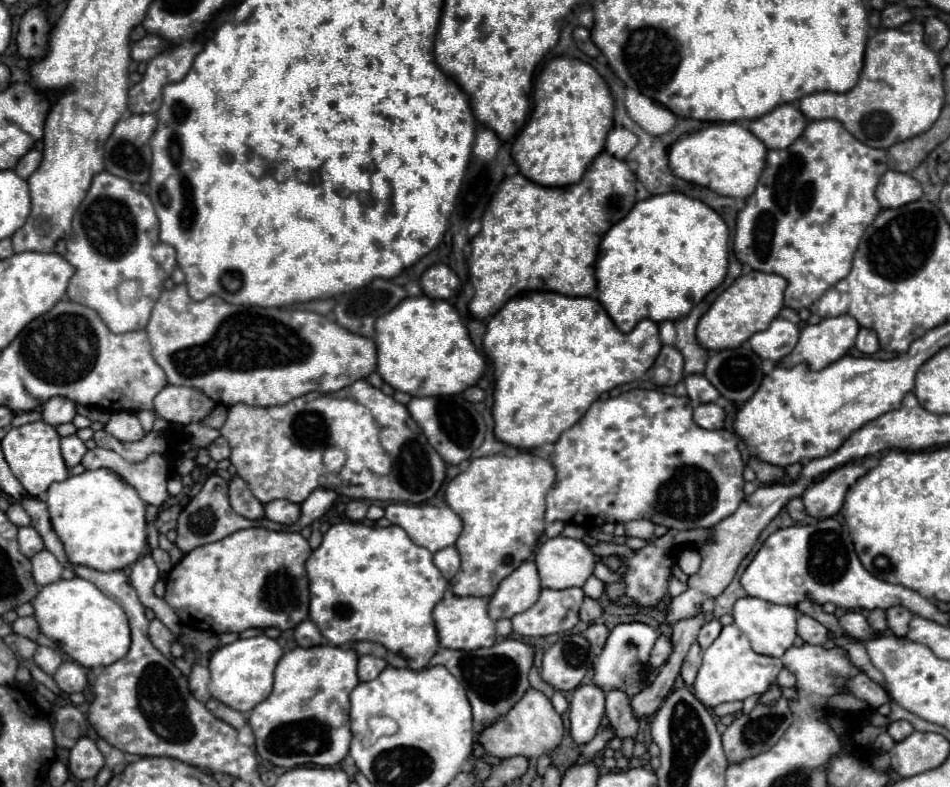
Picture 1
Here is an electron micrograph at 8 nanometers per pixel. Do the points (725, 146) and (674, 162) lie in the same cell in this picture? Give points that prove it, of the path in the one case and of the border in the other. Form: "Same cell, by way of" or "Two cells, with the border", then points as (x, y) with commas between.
Same cell, by way of (683, 145)

